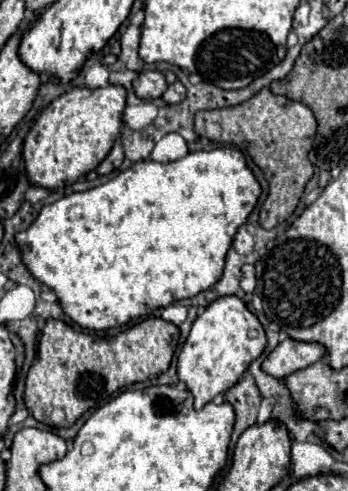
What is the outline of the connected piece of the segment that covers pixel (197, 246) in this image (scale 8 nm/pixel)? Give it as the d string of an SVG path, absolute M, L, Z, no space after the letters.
M220 147L220 149L212 149L212 151L196 151L196 153L188 153L186 157L178 159L178 161L172 161L172 163L156 163L156 161L148 159L148 161L138 161L138 163L130 165L126 171L118 173L114 179L102 183L100 187L94 187L94 189L82 191L82 193L72 193L72 195L58 199L52 205L44 205L40 215L36 217L36 221L26 231L16 233L16 245L20 249L20 257L22 257L22 263L26 265L26 269L40 283L48 285L56 293L60 307L72 321L76 321L80 327L86 327L86 329L104 331L104 329L120 327L134 319L146 317L154 309L166 307L172 301L188 299L188 297L198 295L200 291L210 289L222 275L224 257L226 257L226 251L230 249L234 233L238 231L240 225L246 223L258 197L260 197L260 185L254 179L248 165L244 163L244 155L238 149Z

